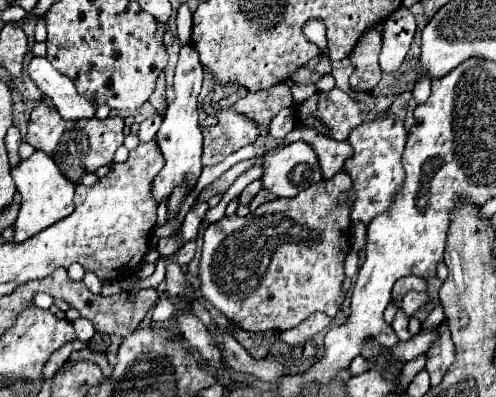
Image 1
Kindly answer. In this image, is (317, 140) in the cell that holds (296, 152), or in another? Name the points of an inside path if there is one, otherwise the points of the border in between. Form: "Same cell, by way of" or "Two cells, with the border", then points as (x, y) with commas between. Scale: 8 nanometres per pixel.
Two cells, with the border (276, 149), (286, 147), (295, 141), (308, 142), (317, 152), (320, 172), (323, 172), (324, 179)

